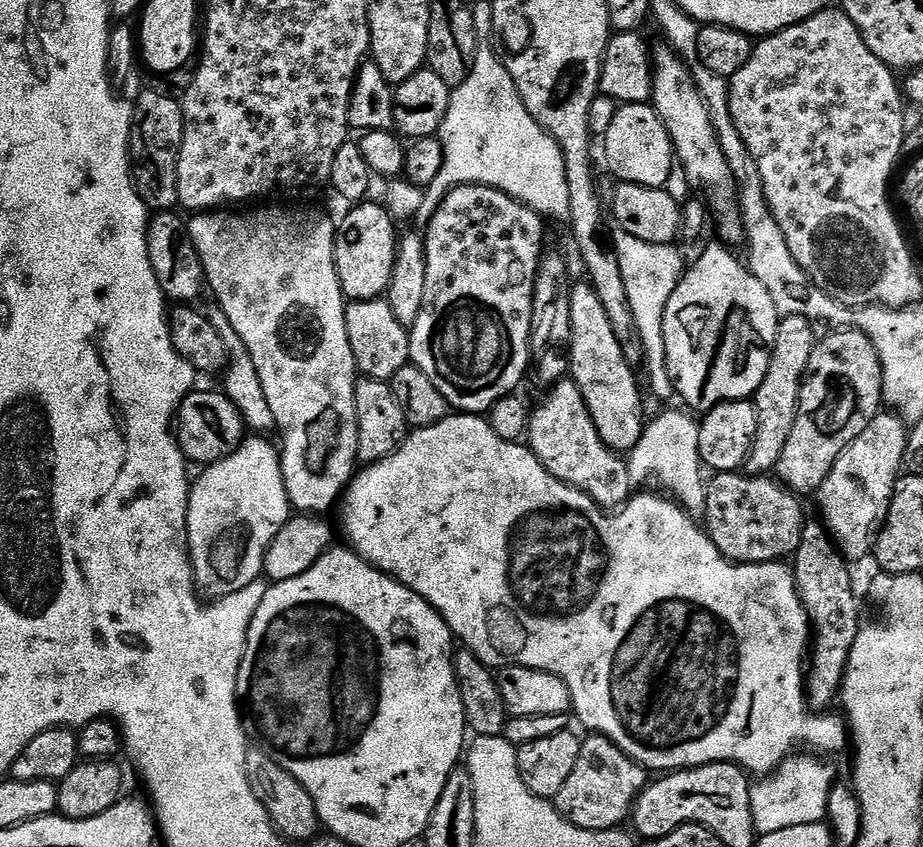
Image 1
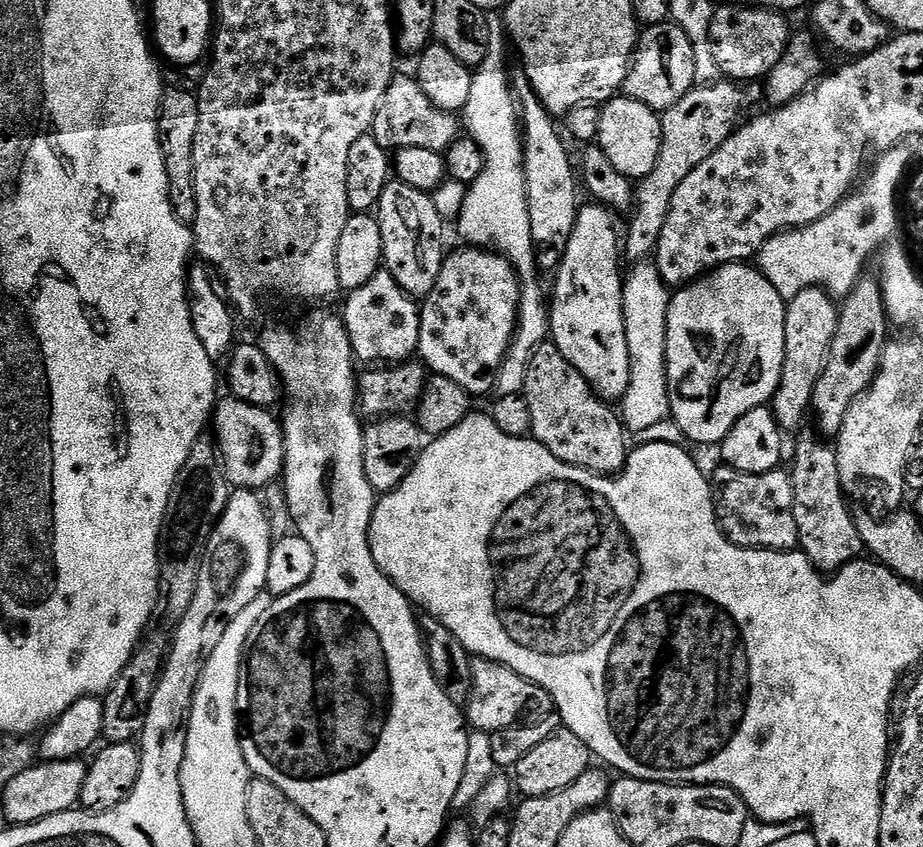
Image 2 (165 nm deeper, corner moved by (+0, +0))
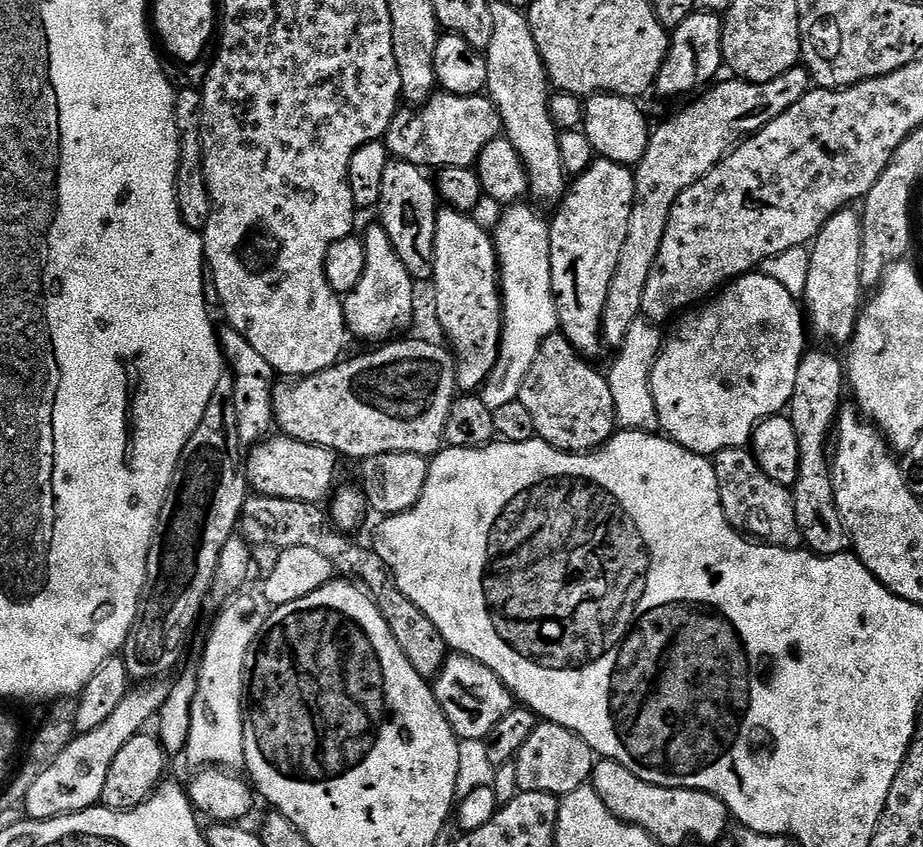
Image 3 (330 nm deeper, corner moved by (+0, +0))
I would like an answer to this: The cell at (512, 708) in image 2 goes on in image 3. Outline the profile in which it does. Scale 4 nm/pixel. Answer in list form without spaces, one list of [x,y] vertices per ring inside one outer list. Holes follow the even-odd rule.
[[[452,652],[444,659],[439,674],[434,681],[434,691],[438,706],[442,706],[442,714],[446,714],[446,722],[454,730],[460,740],[487,741],[488,735],[510,714],[514,707],[514,697],[511,690],[480,660],[463,656],[460,652]]]

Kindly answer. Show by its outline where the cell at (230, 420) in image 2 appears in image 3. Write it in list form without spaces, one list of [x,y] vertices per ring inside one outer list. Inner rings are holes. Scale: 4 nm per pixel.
[[[272,434],[259,444],[251,445],[246,456],[248,482],[251,491],[262,496],[323,505],[333,495],[337,483],[336,460],[337,453],[331,452],[329,448],[298,442],[283,434]]]

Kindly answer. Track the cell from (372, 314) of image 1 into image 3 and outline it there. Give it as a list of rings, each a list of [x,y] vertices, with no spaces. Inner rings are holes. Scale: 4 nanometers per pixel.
[[[373,222],[362,232],[362,239],[366,246],[366,270],[362,282],[358,282],[358,286],[343,297],[342,311],[353,337],[384,342],[395,337],[399,328],[411,322],[412,311],[416,308],[417,285],[406,266],[402,266],[402,258],[398,258],[394,242],[390,242],[390,234],[386,234],[383,224]]]

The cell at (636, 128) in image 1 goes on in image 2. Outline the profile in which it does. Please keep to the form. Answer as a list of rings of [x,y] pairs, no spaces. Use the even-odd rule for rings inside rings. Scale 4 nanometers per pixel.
[[[623,94],[613,96],[599,111],[596,140],[606,158],[610,158],[610,166],[633,182],[650,174],[654,162],[658,162],[658,150],[662,146],[660,116],[650,110],[650,106],[642,106],[642,102],[634,102],[634,98]]]

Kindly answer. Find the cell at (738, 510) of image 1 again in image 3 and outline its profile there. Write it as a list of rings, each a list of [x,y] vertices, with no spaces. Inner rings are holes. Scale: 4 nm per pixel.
[[[747,447],[717,452],[714,467],[722,510],[732,528],[753,541],[772,544],[775,548],[799,549],[803,545],[804,539],[802,530],[798,530],[798,514],[794,514],[791,491],[774,482],[774,478],[762,470]]]

